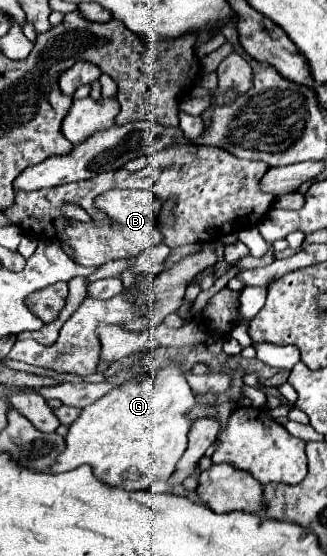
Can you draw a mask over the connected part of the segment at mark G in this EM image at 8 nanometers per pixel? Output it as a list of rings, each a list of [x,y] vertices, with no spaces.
[[[177,365],[165,367],[145,379],[131,379],[81,409],[81,415],[69,425],[65,451],[47,473],[55,475],[79,465],[91,465],[95,479],[125,491],[143,491],[165,483],[187,449],[191,423],[185,413],[193,405],[195,395]]]

